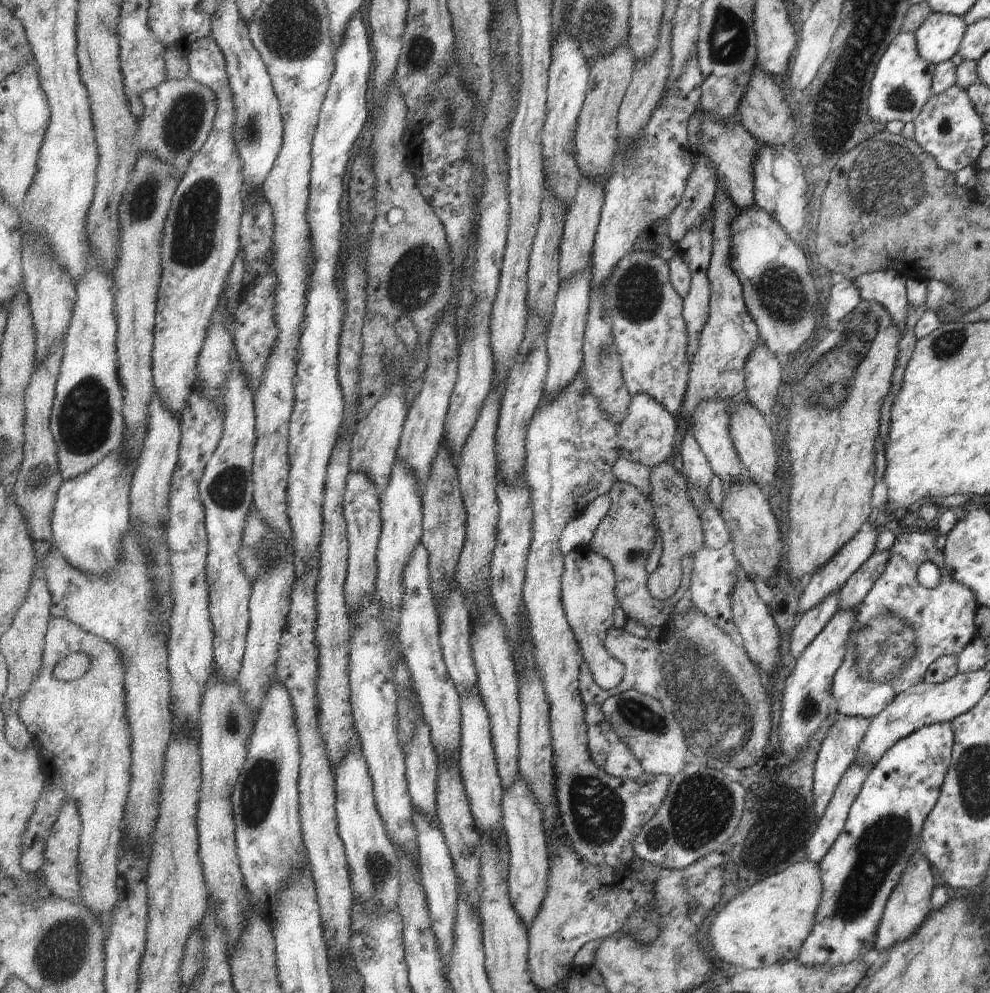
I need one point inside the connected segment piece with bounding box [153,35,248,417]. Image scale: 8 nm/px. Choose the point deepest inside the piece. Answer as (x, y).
(201, 244)

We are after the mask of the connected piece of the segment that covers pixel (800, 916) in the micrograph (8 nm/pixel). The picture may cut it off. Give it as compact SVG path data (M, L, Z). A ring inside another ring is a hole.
M797 861L753 884L743 894L721 902L709 924L713 954L731 966L757 970L797 958L803 940L809 936L821 900L818 864Z

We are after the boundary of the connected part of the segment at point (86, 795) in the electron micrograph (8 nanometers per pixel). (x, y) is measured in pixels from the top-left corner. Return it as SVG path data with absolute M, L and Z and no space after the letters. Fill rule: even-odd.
M52 617L49 621L48 634L44 652L45 666L33 688L21 700L21 720L28 725L29 732L34 738L33 746L37 746L40 756L40 768L47 775L47 787L41 795L40 803L29 820L29 830L24 836L24 846L21 852L21 864L31 876L41 877L41 870L46 861L46 850L52 828L56 826L60 812L67 800L75 800L77 808L84 821L84 831L81 833L80 846L80 879L81 896L77 902L91 908L91 912L105 926L105 940L111 934L113 926L113 908L120 902L120 890L117 883L120 880L120 857L124 843L125 804L128 803L131 790L133 737L129 730L128 708L125 704L125 663L121 653L113 644L99 638L93 633L83 631L76 623L68 618ZM85 652L92 660L89 672L79 680L63 682L54 676L54 667L70 654Z

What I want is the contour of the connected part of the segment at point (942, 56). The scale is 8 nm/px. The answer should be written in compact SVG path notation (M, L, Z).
M929 13L921 26L912 32L919 56L933 65L949 61L959 48L965 27L962 17L947 13Z

